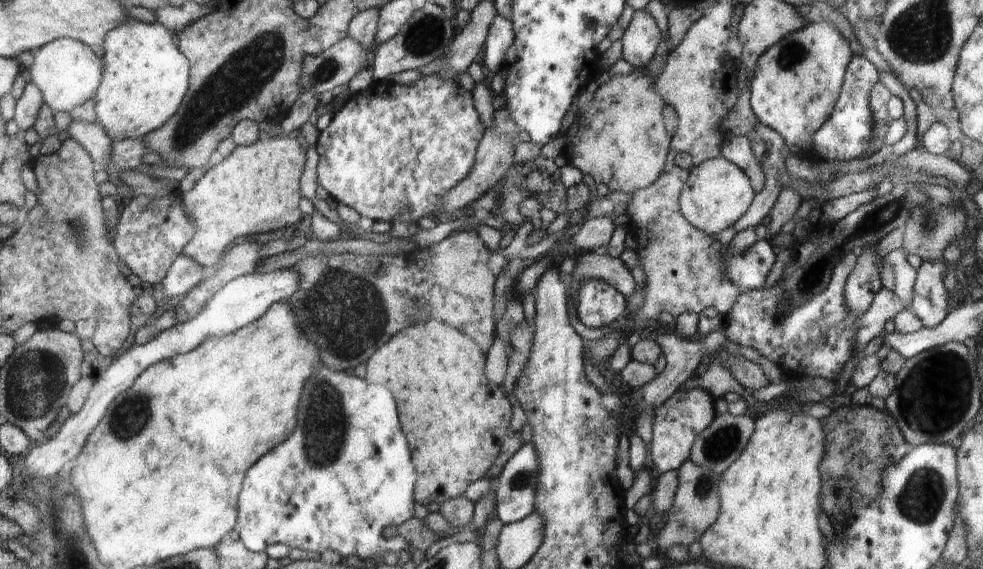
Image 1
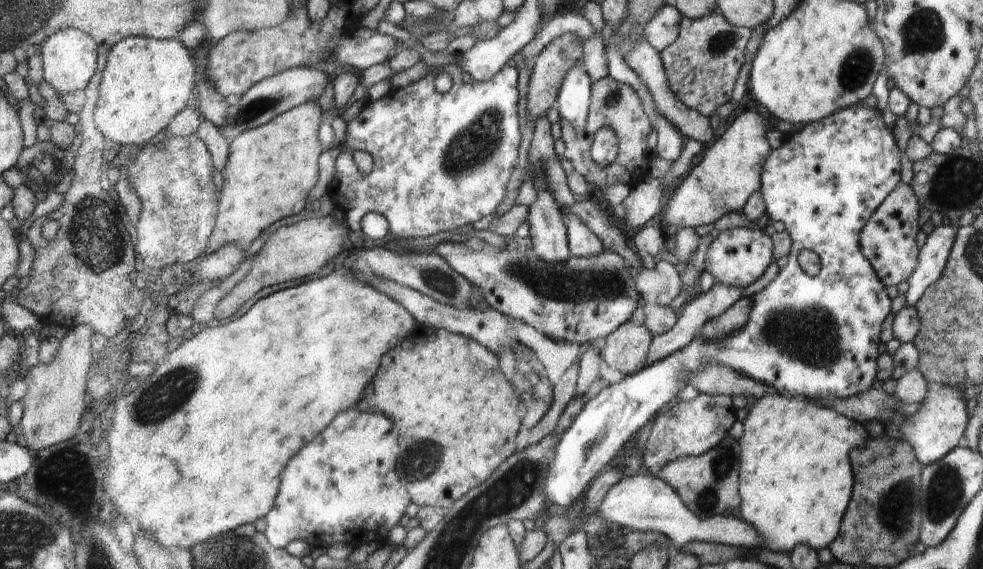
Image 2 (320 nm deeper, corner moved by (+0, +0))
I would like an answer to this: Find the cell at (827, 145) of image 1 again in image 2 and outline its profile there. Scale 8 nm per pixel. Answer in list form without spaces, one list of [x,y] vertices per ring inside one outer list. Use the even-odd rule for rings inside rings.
[[[854,105],[836,111],[826,119],[808,123],[795,134],[786,136],[782,145],[766,157],[762,172],[762,193],[766,213],[780,220],[791,238],[788,263],[762,291],[752,296],[749,319],[722,339],[704,340],[700,336],[661,361],[642,367],[620,383],[603,388],[594,398],[583,403],[573,423],[561,434],[555,457],[549,466],[545,493],[550,506],[567,509],[594,481],[598,472],[610,464],[622,447],[678,392],[707,365],[722,365],[744,376],[772,387],[776,393],[804,399],[846,398],[870,389],[876,378],[876,358],[880,328],[890,314],[890,298],[878,273],[862,253],[859,236],[882,200],[900,184],[900,150],[892,132],[882,122],[879,108]],[[804,248],[815,250],[821,269],[817,277],[806,274],[798,265],[798,254]]]

